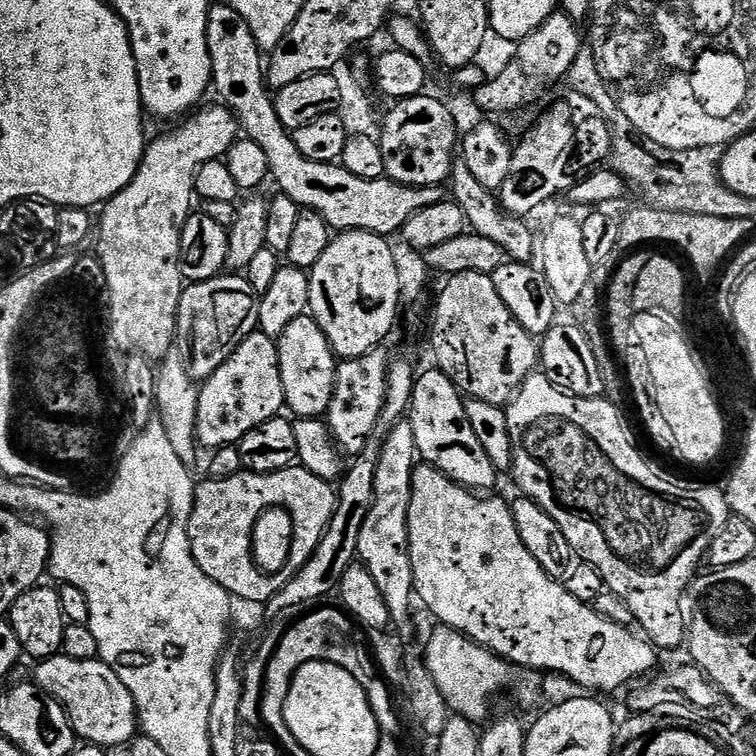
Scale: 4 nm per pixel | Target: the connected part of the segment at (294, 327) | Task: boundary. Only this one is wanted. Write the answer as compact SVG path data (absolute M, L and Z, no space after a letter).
M311 315L299 316L278 337L280 349L280 369L284 386L284 402L290 409L291 415L296 418L320 418L332 407L332 400L336 397L336 371L338 369L338 357L332 351L332 344L326 338L326 334L318 326L318 322Z

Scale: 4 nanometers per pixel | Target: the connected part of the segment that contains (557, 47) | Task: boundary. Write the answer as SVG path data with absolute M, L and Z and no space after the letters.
M562 10L544 23L539 30L515 45L516 57L505 66L504 72L493 75L487 84L475 89L476 104L484 112L520 112L536 104L556 83L567 77L570 66L582 50L577 21Z

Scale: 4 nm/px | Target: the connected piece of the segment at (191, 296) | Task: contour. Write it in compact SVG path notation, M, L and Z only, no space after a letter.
M221 274L215 280L192 282L185 287L184 297L180 303L180 311L187 319L188 316L192 319L192 360L190 359L190 371L197 381L208 381L236 353L241 342L257 331L260 322L261 299L261 293L256 292L252 283L240 274Z

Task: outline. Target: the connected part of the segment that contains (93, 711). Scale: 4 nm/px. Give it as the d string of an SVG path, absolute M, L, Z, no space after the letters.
M66 655L52 656L35 665L34 683L47 696L53 696L68 712L77 737L89 745L105 750L131 745L138 735L136 703L122 686L118 674L109 664L97 658L75 660Z

